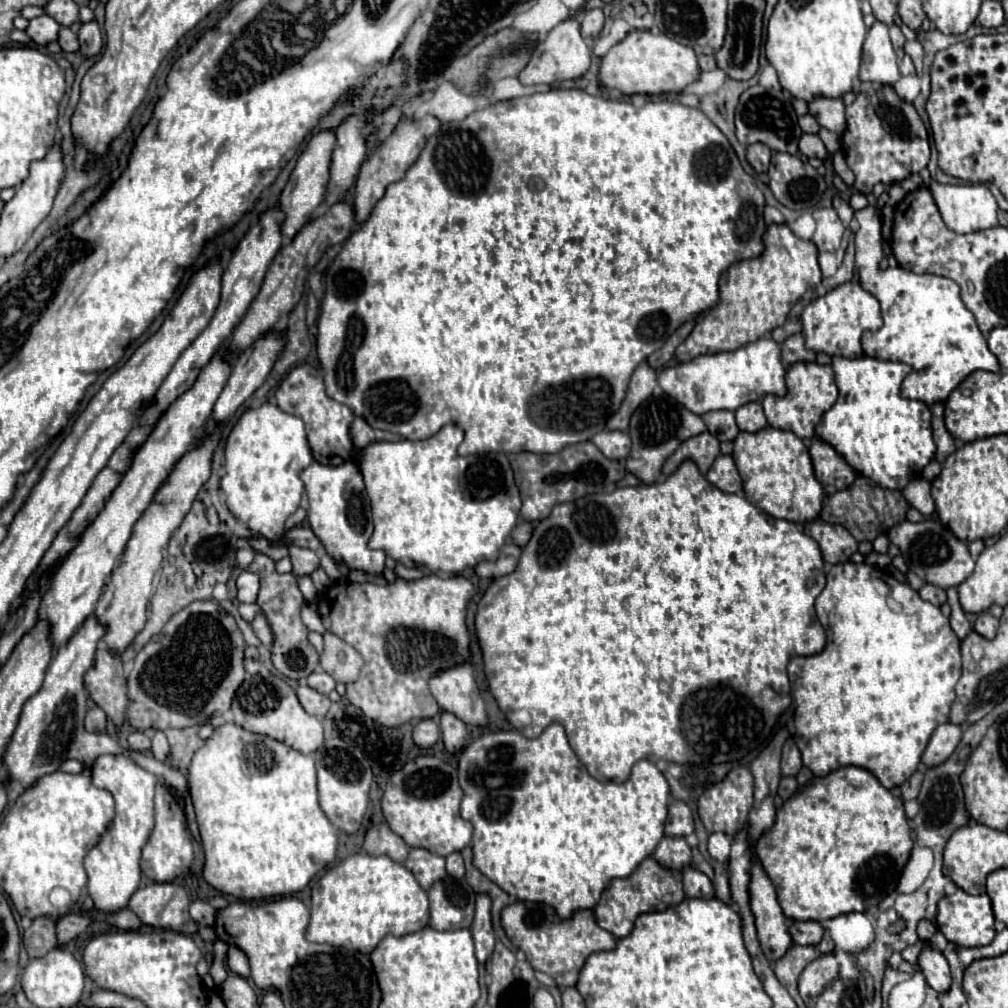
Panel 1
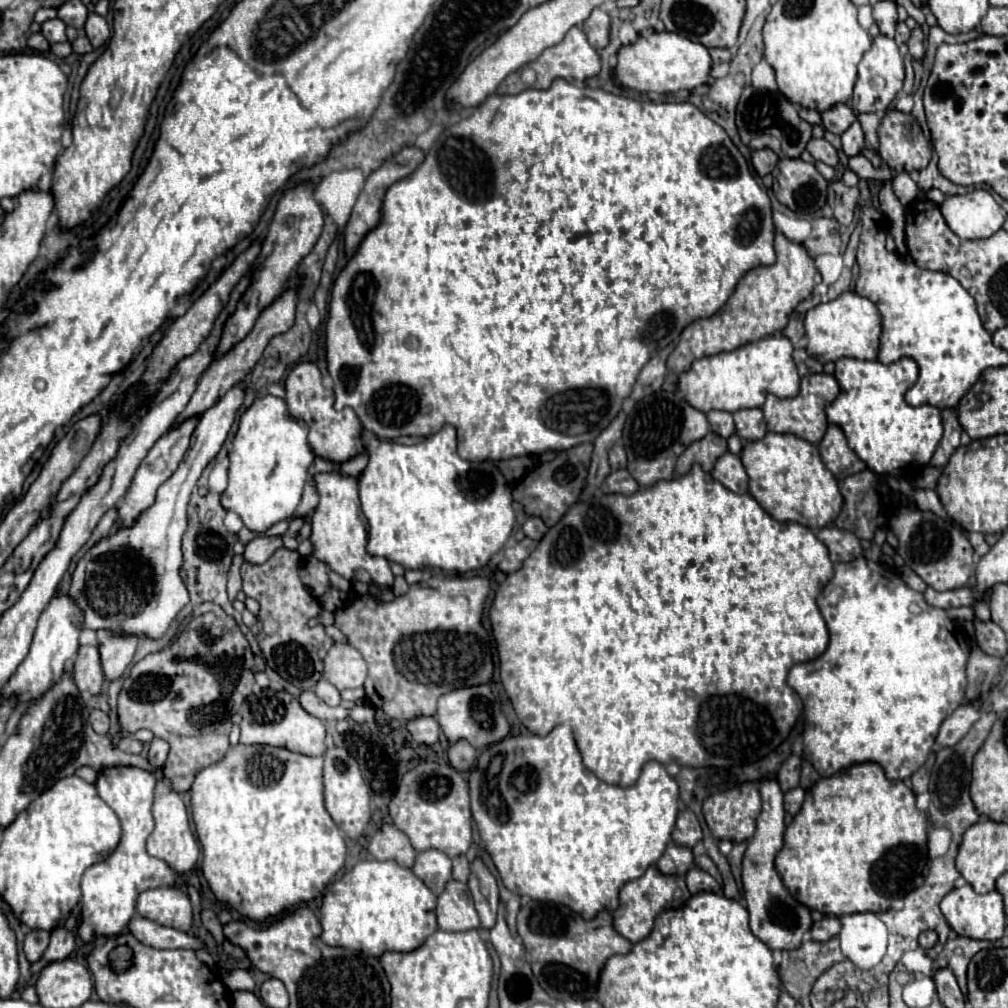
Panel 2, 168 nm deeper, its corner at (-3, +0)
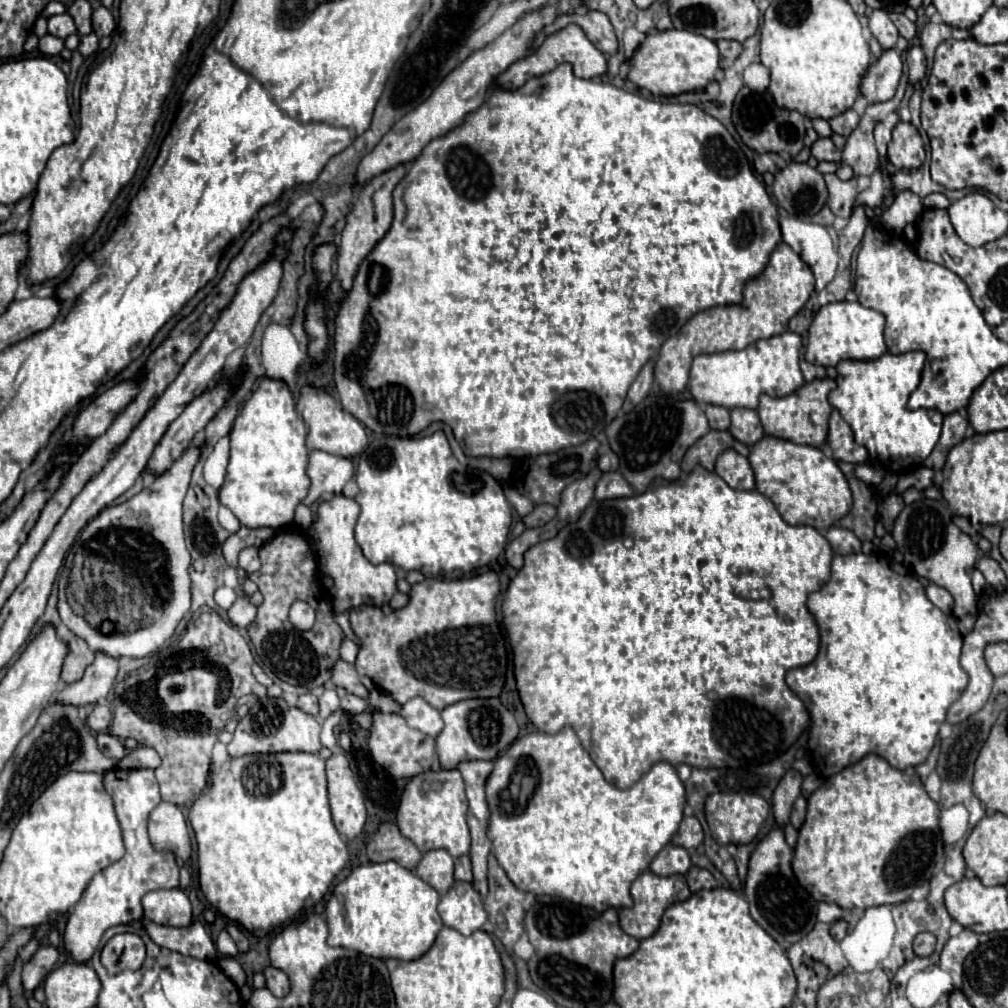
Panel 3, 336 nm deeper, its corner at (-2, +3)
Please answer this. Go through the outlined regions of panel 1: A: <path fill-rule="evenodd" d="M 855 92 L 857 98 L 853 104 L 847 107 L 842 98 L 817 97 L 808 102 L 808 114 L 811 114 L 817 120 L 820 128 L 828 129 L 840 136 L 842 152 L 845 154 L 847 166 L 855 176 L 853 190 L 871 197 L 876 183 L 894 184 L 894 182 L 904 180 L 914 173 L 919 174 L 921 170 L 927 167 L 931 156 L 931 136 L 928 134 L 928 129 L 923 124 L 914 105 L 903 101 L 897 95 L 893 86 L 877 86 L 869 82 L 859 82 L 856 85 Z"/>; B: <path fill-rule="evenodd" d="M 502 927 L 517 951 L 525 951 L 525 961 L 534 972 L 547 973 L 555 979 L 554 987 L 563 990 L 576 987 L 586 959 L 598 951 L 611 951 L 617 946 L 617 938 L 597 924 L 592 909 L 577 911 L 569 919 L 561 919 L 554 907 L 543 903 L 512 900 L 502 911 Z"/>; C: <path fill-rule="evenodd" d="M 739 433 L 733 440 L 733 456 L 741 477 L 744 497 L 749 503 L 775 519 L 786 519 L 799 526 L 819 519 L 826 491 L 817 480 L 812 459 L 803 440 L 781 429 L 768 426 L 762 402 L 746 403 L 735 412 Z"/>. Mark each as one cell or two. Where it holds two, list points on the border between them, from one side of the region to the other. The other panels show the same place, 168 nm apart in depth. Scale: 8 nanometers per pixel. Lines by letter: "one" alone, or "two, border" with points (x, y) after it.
A: two, border (846, 107), (844, 110), (846, 128), (841, 136)
B: one
C: two, border (767, 426), (755, 432), (739, 432)

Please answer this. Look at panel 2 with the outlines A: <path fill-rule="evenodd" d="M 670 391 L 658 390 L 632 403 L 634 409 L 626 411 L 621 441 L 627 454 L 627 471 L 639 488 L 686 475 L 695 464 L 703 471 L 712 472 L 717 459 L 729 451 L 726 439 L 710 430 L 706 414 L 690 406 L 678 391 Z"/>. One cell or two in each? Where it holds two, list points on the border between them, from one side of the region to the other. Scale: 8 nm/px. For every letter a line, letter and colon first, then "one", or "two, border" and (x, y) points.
A: two, border (709, 429), (703, 437), (694, 440), (677, 457), (673, 468), (674, 475)

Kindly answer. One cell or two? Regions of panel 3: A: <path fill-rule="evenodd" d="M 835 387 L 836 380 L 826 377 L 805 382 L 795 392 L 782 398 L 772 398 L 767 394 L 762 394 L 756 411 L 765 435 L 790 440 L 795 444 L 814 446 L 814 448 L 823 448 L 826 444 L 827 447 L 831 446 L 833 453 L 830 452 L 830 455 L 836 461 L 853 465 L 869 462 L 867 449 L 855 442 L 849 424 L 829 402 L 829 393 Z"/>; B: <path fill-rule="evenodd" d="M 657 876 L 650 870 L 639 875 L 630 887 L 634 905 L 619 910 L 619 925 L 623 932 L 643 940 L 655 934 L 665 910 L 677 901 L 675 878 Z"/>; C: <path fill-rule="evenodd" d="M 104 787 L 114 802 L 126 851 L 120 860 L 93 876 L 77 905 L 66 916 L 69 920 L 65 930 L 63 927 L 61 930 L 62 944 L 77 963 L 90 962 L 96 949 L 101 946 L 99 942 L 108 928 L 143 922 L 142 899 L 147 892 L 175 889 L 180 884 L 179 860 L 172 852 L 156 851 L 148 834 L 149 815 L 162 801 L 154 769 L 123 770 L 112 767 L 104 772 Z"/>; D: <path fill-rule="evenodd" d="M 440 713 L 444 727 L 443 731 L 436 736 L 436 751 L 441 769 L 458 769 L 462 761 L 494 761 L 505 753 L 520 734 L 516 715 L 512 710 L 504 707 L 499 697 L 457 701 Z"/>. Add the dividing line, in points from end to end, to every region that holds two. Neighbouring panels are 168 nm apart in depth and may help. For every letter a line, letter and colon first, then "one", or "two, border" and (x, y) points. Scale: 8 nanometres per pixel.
A: two, border (833, 408), (828, 419), (826, 443)
B: one
C: one
D: one

